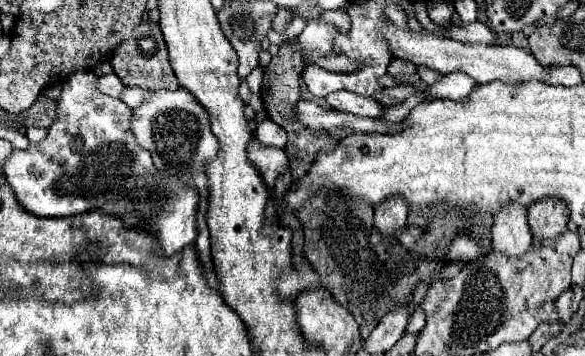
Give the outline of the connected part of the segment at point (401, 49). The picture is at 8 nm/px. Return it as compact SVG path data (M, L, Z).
M385 21L381 27L383 37L389 43L389 49L393 57L413 61L415 65L425 65L431 67L443 75L451 71L463 71L469 77L473 77L477 83L489 83L489 81L503 81L503 83L515 83L515 81L545 81L547 73L551 67L539 65L531 53L519 47L501 47L501 45L467 45L461 41L445 39L445 37L435 37L431 33L415 33L415 31L403 31L397 29L391 21Z

